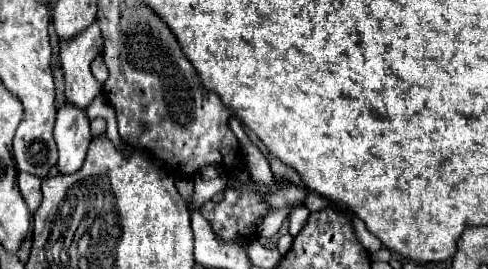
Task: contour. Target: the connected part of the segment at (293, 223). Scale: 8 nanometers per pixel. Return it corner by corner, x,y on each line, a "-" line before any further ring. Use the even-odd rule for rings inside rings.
299,204
299,206
293,206
293,208
291,208
287,220
289,220
289,232
291,232
293,236
299,234
299,230
301,230
301,226
305,224
307,216
309,216
309,210
307,210
305,204

